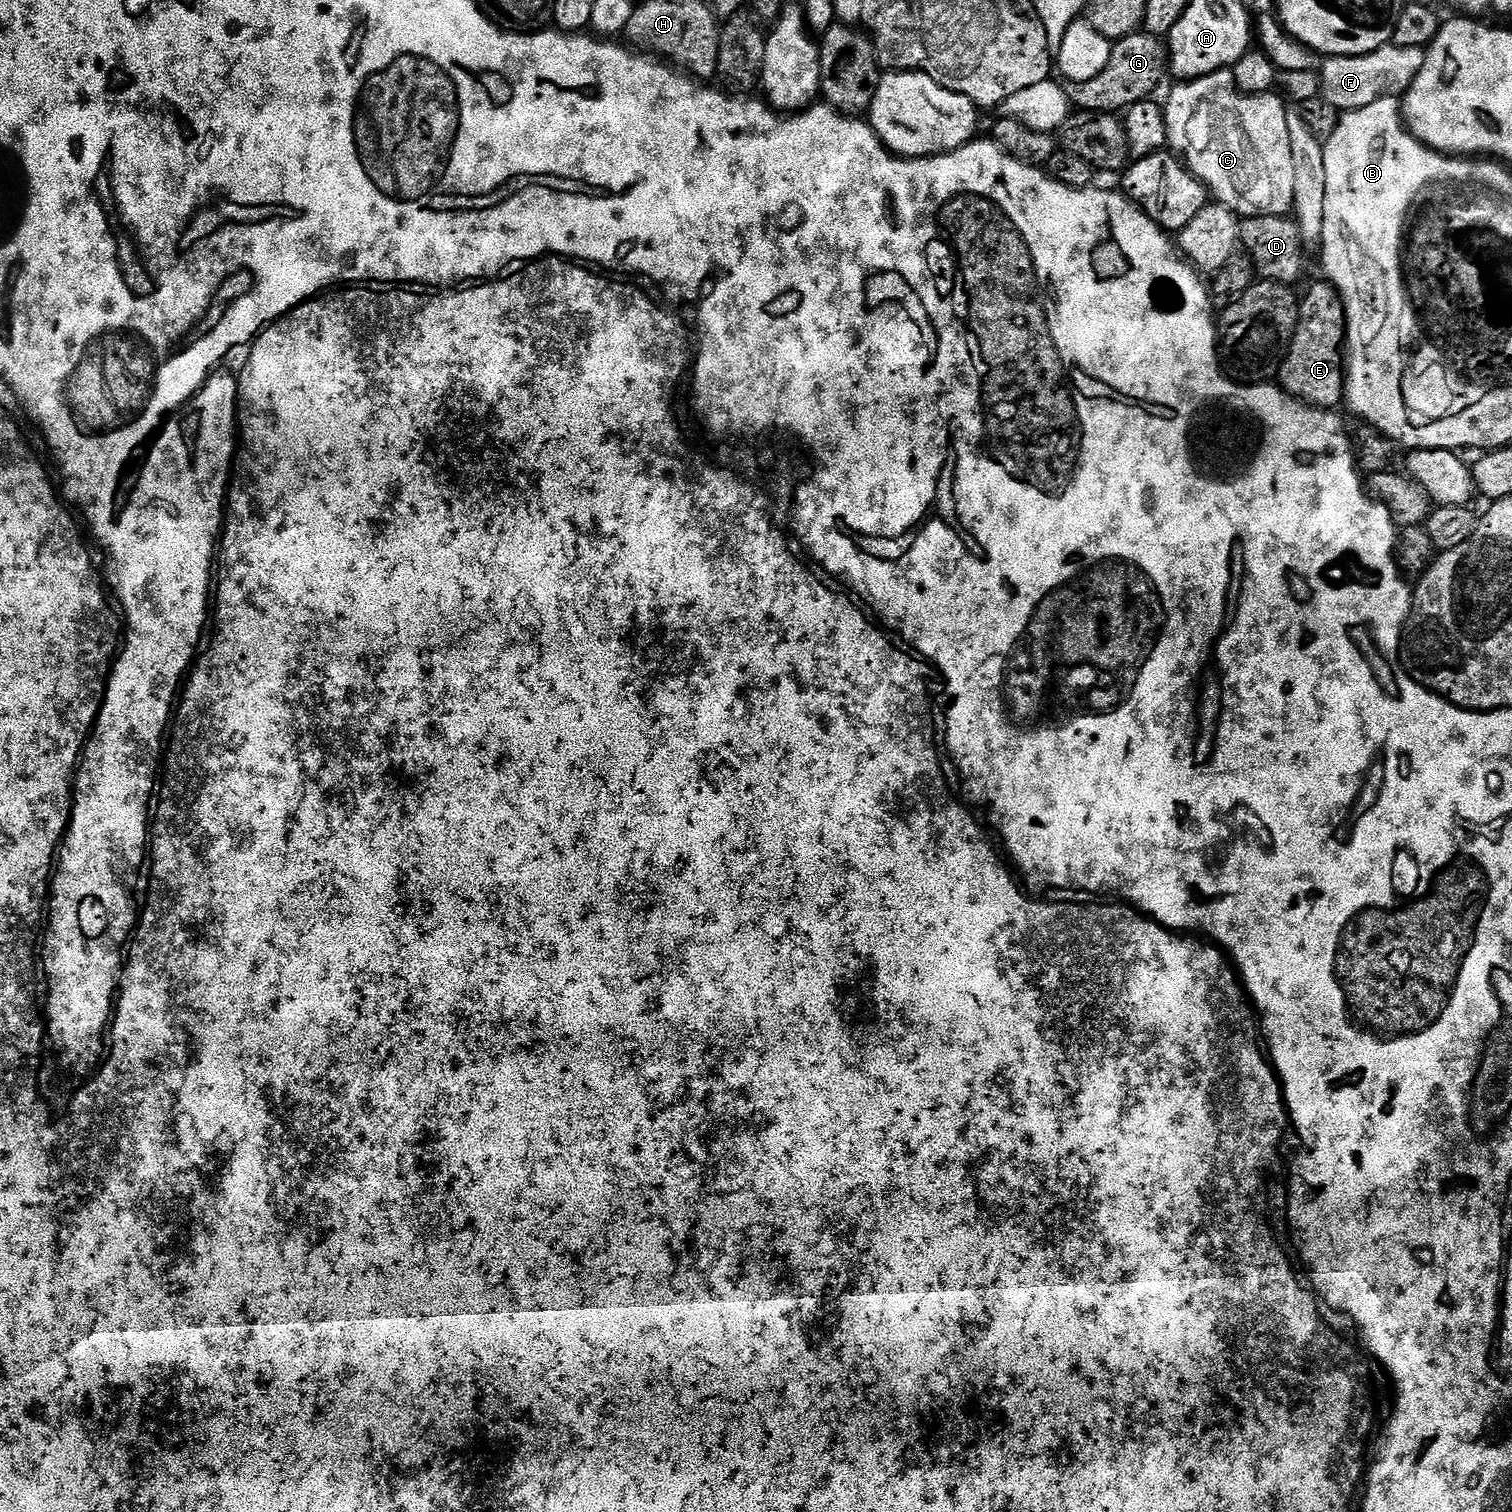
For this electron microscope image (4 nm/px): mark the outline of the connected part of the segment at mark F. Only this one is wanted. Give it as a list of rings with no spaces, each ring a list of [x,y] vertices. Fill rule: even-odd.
[[[1389,42],[1370,54],[1327,57],[1318,68],[1319,91],[1333,106],[1340,109],[1341,113],[1370,106],[1370,102],[1378,102],[1378,98],[1403,97],[1414,78],[1418,78],[1418,70],[1422,70],[1424,54],[1423,48],[1398,46]]]

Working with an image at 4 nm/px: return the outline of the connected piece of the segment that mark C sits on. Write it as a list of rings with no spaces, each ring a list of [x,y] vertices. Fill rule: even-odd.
[[[1231,70],[1211,72],[1208,76],[1199,76],[1196,80],[1180,82],[1175,85],[1177,88],[1168,96],[1168,104],[1163,105],[1164,117],[1166,118],[1166,130],[1168,131],[1167,147],[1175,155],[1181,157],[1188,169],[1194,173],[1204,187],[1208,189],[1211,199],[1218,204],[1225,204],[1230,211],[1237,214],[1251,214],[1253,216],[1286,216],[1292,211],[1294,202],[1294,162],[1290,155],[1290,129],[1286,127],[1286,104],[1276,97],[1276,94],[1267,92],[1251,96],[1246,94],[1236,85],[1236,79]]]

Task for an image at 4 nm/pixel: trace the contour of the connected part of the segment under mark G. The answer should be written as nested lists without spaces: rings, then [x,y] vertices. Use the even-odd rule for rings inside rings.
[[[1143,30],[1131,32],[1113,43],[1112,57],[1102,74],[1094,74],[1094,78],[1086,82],[1067,85],[1068,99],[1081,112],[1123,113],[1139,100],[1149,99],[1153,95],[1152,91],[1159,86],[1164,72],[1166,76],[1169,64],[1168,49],[1161,37]]]

